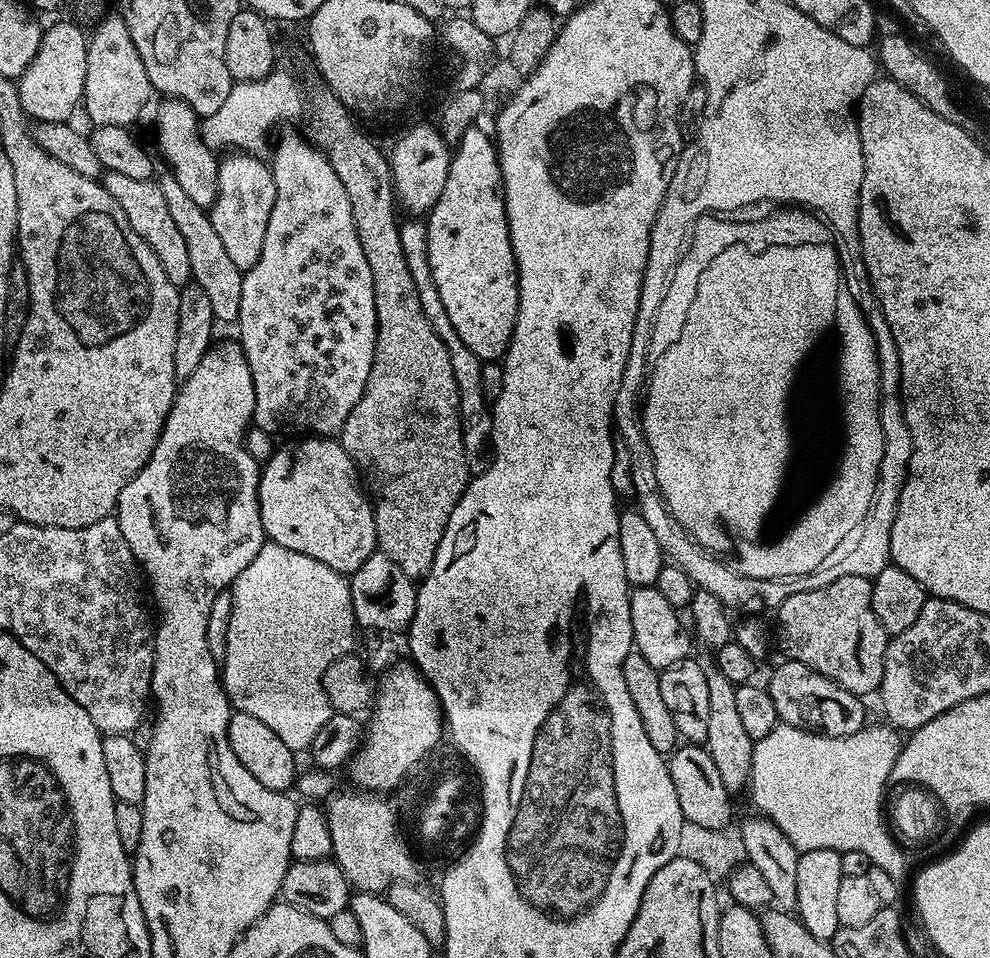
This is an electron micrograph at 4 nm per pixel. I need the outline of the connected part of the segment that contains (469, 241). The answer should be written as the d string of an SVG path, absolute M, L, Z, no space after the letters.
M473 126L462 134L459 144L455 145L450 162L450 174L446 174L446 187L442 198L427 213L428 257L430 274L446 306L446 315L454 322L454 330L480 361L500 360L508 353L518 318L518 274L516 259L510 242L508 215L504 205L504 183L500 173L500 159L496 153L496 142L491 131L481 126Z

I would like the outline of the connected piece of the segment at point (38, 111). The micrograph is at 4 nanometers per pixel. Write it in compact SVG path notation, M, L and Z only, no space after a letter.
M71 19L60 20L43 29L38 54L34 54L34 62L18 78L22 110L33 121L68 122L73 119L76 108L81 107L84 98L84 83L86 82L86 54L88 53L88 36L79 23Z

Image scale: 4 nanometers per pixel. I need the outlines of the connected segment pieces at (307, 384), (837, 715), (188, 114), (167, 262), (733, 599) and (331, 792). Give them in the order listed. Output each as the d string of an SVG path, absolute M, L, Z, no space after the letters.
M284 132L277 140L274 140L274 147L271 149L273 152L270 167L276 187L276 201L274 210L270 210L270 226L266 226L266 242L262 242L262 258L258 258L258 262L254 262L252 269L244 273L242 306L238 321L238 329L240 328L238 343L244 350L244 357L250 366L250 374L254 378L256 405L252 419L255 427L273 434L300 432L296 434L311 434L316 438L328 438L339 433L350 410L354 410L354 406L362 398L366 390L366 382L370 378L370 366L374 362L376 349L374 278L370 278L370 262L366 262L366 254L362 254L362 242L358 242L354 214L350 210L350 198L346 198L346 189L343 188L338 174L334 174L330 162L322 155L319 148L305 139L301 133L300 136L296 132Z
M785 659L766 681L770 698L774 698L774 710L778 710L781 721L807 732L821 732L823 736L853 736L865 727L864 704L859 696L842 690L838 682L810 670L797 660Z
M164 98L159 101L160 109L156 112L156 144L160 147L160 156L168 163L167 171L176 179L178 186L182 186L182 191L190 194L190 199L198 202L205 210L211 209L212 204L216 201L218 194L218 156L211 148L204 144L202 135L202 120L196 115L194 109L186 102Z
M105 171L102 176L102 183L114 202L122 206L122 214L126 214L126 222L134 226L134 234L154 250L158 262L162 262L162 270L166 270L166 278L176 288L183 288L185 284L192 280L190 270L190 257L186 251L186 242L182 238L182 233L170 218L170 209L166 207L166 198L162 194L159 183L155 179L143 180L142 178L129 178L126 174L114 174Z
M888 420L884 426L885 431L887 431L887 451L884 452L883 475L879 475L879 485L876 492L879 499L876 499L875 508L871 508L870 514L867 514L866 518L847 535L847 539L844 541L844 552L840 552L840 556L836 556L832 564L825 568L825 572L805 577L804 580L795 580L788 585L767 584L765 580L744 576L737 572L731 563L728 563L729 565L723 564L725 561L719 555L713 555L701 548L691 536L685 533L685 529L672 531L672 536L676 536L676 540L664 540L664 551L670 557L671 563L677 564L682 570L686 570L690 582L697 589L714 594L726 606L752 604L755 600L765 600L772 606L778 606L783 600L790 598L790 594L830 586L830 582L843 576L874 578L878 574L882 574L882 570L889 567L892 559L890 530L894 526L894 514L898 506L900 491L908 477L908 463L912 453L912 435L910 434L910 426L905 420L902 422Z
M311 770L312 772L301 771L298 776L298 789L304 796L309 796L309 801L322 803L322 811L328 817L328 829L332 839L332 856L334 863L342 870L342 874L348 879L349 885L356 892L375 892L377 894L387 893L389 886L397 882L404 882L409 879L412 872L413 853L410 851L408 841L404 839L399 823L396 819L396 809L391 803L388 804L383 795L374 792L357 790L355 787L336 788L329 773L324 770Z

